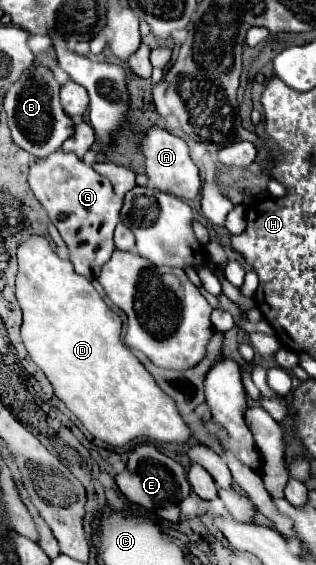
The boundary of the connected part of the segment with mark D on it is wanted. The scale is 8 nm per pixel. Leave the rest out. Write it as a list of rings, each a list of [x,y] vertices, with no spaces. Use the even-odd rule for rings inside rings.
[[[30,236],[22,246],[18,246],[16,300],[24,312],[22,342],[30,358],[46,374],[54,388],[54,394],[68,406],[68,410],[84,424],[84,428],[94,438],[110,446],[124,446],[134,438],[182,444],[190,438],[190,430],[180,418],[174,400],[166,392],[162,392],[150,372],[122,342],[120,316],[106,306],[88,278],[76,274],[74,266],[68,260],[56,256],[44,236]]]

